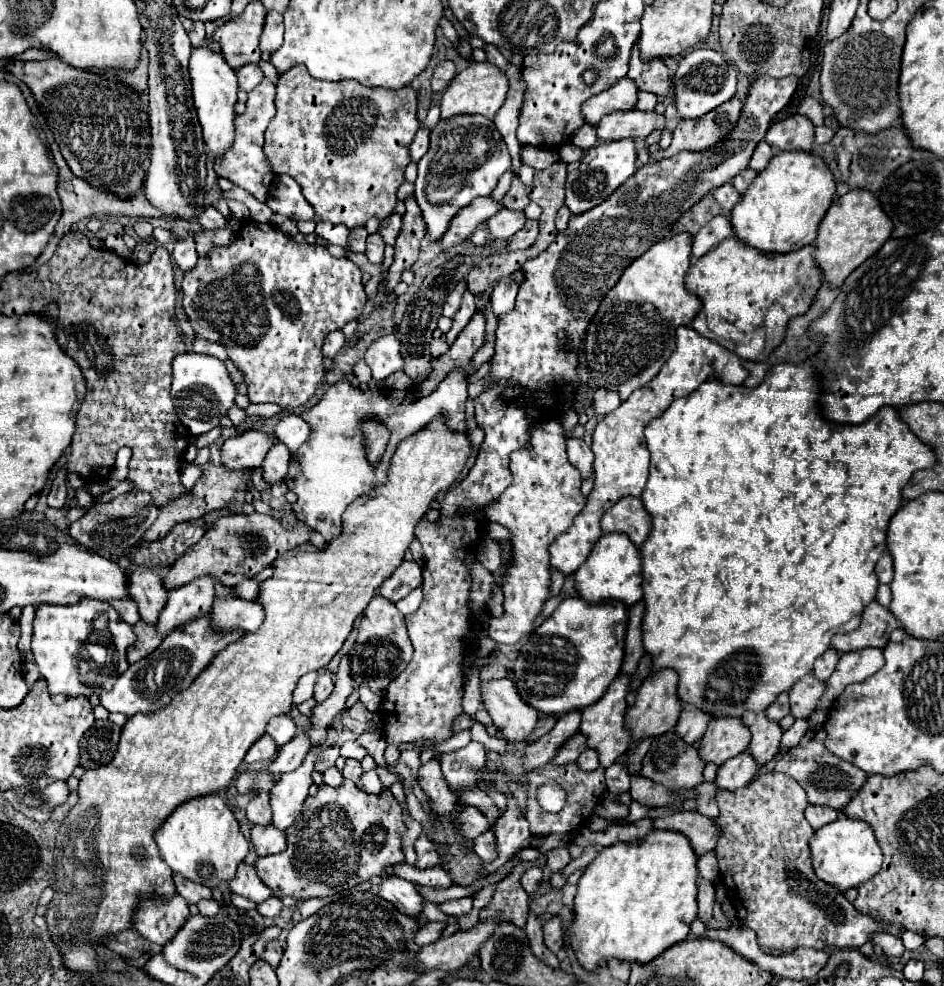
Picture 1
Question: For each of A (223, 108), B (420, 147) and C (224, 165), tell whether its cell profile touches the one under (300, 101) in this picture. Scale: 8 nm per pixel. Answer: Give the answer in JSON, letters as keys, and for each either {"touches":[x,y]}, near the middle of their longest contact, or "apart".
{"A":"apart","B":{"touches":[410,145]},"C":{"touches":[264,133]}}

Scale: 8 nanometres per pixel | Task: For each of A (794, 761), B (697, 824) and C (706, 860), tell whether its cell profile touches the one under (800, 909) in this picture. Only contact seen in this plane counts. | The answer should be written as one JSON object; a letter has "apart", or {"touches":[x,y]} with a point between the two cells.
{"A":{"touches":[796,782]},"B":{"touches":[720,835]},"C":{"touches":[718,864]}}

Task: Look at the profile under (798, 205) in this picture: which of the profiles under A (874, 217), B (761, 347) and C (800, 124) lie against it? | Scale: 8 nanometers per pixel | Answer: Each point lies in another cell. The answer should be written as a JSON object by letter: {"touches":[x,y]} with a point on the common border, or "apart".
{"A":{"touches":[822,219]},"B":{"touches":[769,252]},"C":{"touches":[792,149]}}

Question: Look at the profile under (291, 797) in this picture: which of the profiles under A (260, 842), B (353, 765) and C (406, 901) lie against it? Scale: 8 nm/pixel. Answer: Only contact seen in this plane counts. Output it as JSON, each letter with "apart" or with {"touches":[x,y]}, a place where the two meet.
{"A":{"touches":[278,827]},"B":"apart","C":"apart"}

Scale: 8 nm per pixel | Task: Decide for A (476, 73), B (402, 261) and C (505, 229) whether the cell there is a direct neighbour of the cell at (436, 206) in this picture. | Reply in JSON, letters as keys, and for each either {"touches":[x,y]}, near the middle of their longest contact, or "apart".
{"A":{"touches":[469,115]},"B":{"touches":[421,216]},"C":"apart"}

